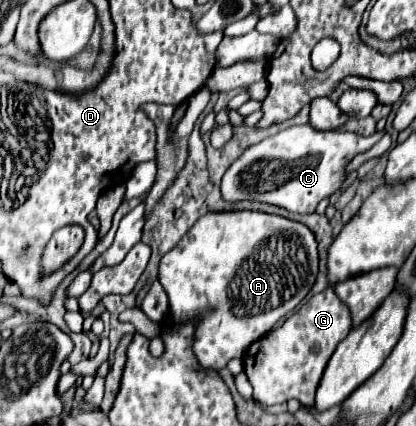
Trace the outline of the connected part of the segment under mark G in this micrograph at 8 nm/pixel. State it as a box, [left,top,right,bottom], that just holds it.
[245,287,349,407]

